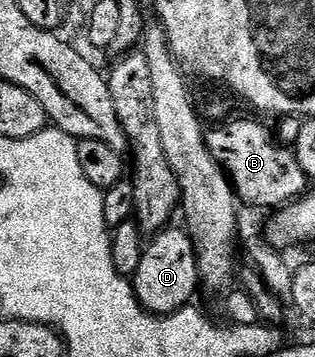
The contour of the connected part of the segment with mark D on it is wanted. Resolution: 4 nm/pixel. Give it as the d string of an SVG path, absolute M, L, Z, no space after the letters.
M169 227L155 234L153 242L143 250L136 275L131 278L132 290L148 313L169 315L189 308L196 288L199 290L202 285L192 237L183 228L176 228Z

